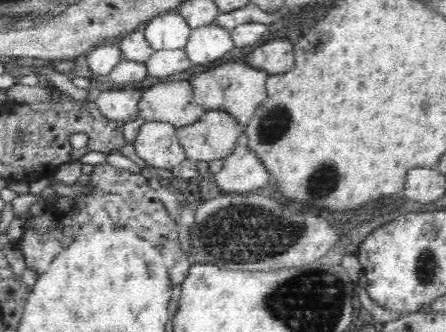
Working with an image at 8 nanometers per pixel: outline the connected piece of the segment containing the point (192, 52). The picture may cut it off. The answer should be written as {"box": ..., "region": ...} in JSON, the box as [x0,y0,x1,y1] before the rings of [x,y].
{"box":[184,23,235,65],"region":[[[213,23],[192,30],[184,51],[193,65],[209,64],[235,48],[229,30]]]}

